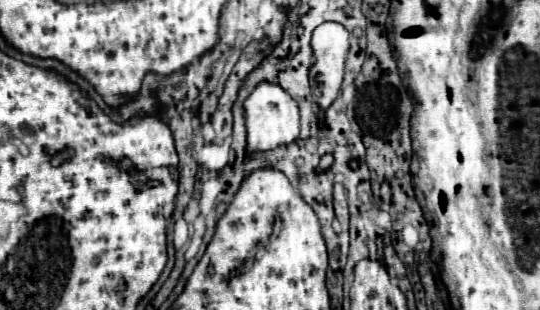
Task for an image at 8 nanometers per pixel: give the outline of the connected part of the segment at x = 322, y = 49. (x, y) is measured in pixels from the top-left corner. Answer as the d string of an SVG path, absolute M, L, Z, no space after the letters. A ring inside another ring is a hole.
M322 23L312 35L312 49L316 57L310 69L312 97L320 109L326 109L341 91L350 35L340 23Z

